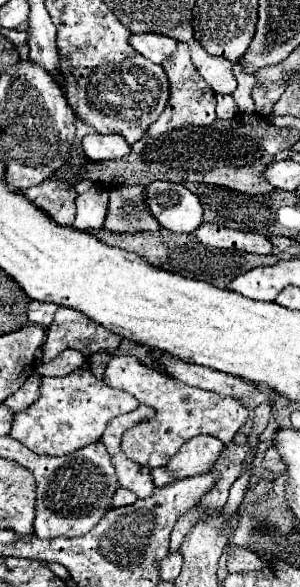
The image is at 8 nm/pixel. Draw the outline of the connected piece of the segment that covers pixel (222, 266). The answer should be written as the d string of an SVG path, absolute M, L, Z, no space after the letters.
M106 228L100 230L88 230L90 234L94 234L98 240L110 244L110 246L118 246L122 250L134 252L140 258L144 258L148 264L162 268L166 272L174 272L174 274L182 274L186 278L196 278L196 280L204 280L216 288L226 288L226 284L236 278L238 274L244 274L252 268L258 266L272 266L278 262L278 258L274 254L268 256L258 256L258 254L248 254L248 252L228 252L228 250L212 250L206 248L204 244L200 244L200 240L194 234L174 234L168 230L158 230L158 232L136 232L136 234L114 234Z

